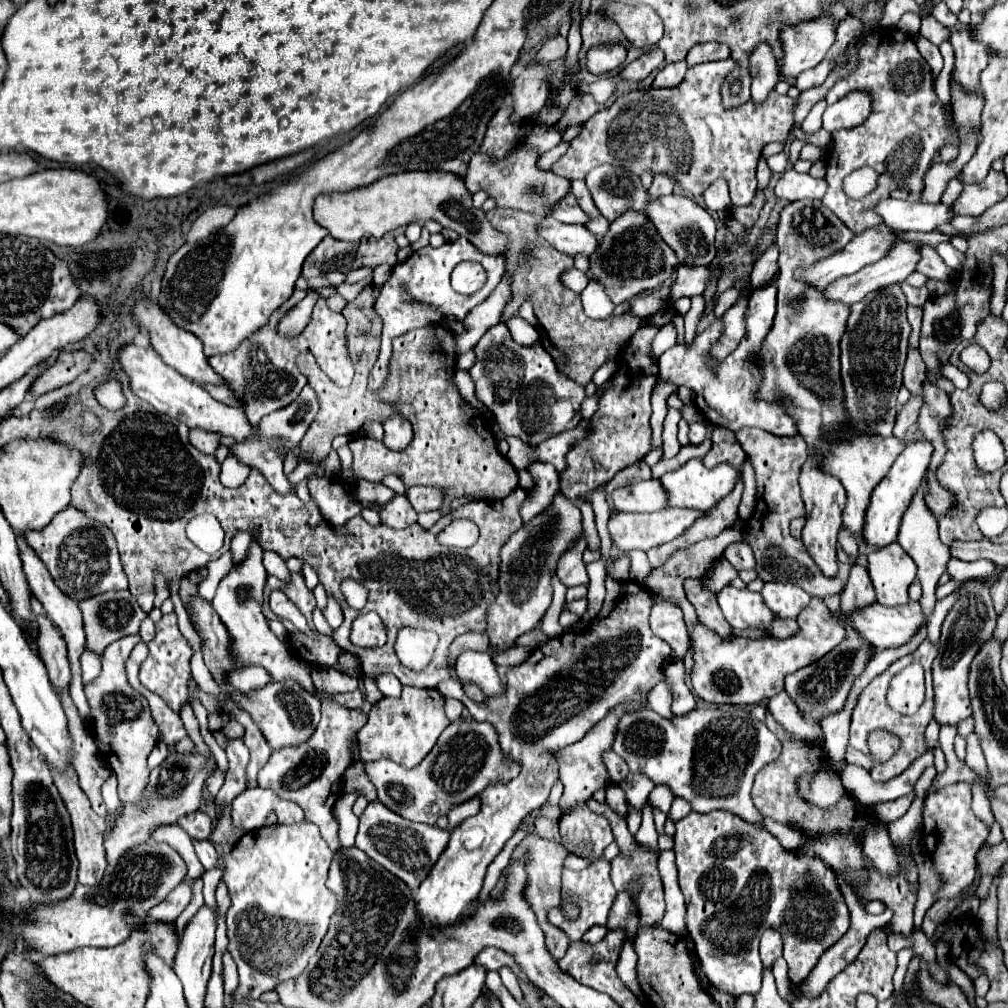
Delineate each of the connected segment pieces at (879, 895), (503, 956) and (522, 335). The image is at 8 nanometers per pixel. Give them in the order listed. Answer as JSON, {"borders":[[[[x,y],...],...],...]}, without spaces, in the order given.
{"borders":[[[[870,869],[870,881],[866,885],[864,897],[880,899],[888,909],[894,911],[894,917],[890,921],[893,934],[909,935],[912,932],[916,895],[910,893],[904,871],[900,871],[898,877],[882,879],[874,869]]],[[[484,947],[484,949],[478,953],[476,963],[478,963],[478,965],[484,965],[488,971],[500,971],[502,967],[508,967],[508,969],[512,969],[512,973],[514,973],[520,981],[524,981],[524,983],[530,985],[528,977],[524,975],[524,971],[522,971],[520,965],[516,963],[516,959],[514,959],[510,953],[504,953],[502,949]]],[[[516,317],[516,319],[508,321],[506,325],[508,325],[508,329],[510,329],[512,339],[514,339],[518,345],[526,345],[526,347],[528,347],[528,345],[536,345],[536,343],[540,341],[538,331],[536,331],[528,321],[524,321],[522,317]]]]}

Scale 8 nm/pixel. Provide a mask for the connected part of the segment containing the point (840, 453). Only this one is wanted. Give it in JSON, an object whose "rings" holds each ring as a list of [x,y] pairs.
{"rings":[[[914,423],[908,431],[904,441],[902,439],[884,439],[884,437],[864,437],[864,435],[854,435],[850,433],[850,441],[844,443],[834,443],[834,447],[830,449],[830,453],[824,457],[822,467],[824,471],[832,473],[834,477],[844,481],[844,489],[848,493],[848,497],[858,497],[860,495],[860,513],[862,513],[862,531],[864,531],[864,523],[866,523],[866,511],[870,505],[870,495],[874,491],[874,487],[880,483],[880,479],[888,473],[888,469],[892,467],[892,463],[896,461],[896,457],[902,453],[902,449],[914,439],[914,433],[918,431],[918,423]]]}

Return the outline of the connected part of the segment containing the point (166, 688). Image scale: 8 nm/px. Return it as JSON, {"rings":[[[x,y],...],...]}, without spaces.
{"rings":[[[170,613],[170,615],[164,615],[158,623],[156,623],[156,637],[148,643],[148,657],[144,659],[144,663],[140,665],[140,673],[138,673],[138,679],[144,687],[148,687],[152,693],[160,695],[170,709],[174,709],[176,713],[182,711],[182,707],[190,701],[192,697],[200,699],[200,703],[206,707],[208,715],[216,713],[216,711],[222,711],[222,701],[214,695],[208,695],[204,693],[200,687],[196,687],[196,691],[192,691],[188,687],[188,681],[190,681],[190,659],[194,655],[192,651],[192,645],[184,639],[184,635],[180,633],[178,629],[178,619],[176,619],[176,613]]]}

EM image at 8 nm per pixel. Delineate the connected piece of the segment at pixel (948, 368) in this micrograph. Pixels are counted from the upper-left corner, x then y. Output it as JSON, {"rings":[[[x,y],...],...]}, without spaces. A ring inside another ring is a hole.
{"rings":[[[950,363],[942,367],[942,373],[944,373],[944,377],[948,377],[948,379],[956,385],[956,389],[966,389],[966,387],[970,385],[968,375],[962,373],[958,367],[954,367],[954,365],[950,365]]]}

